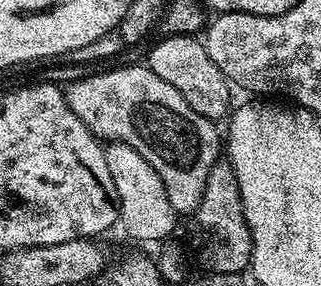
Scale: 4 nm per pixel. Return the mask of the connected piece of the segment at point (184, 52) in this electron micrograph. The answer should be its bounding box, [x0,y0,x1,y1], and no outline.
[149,36,231,119]

